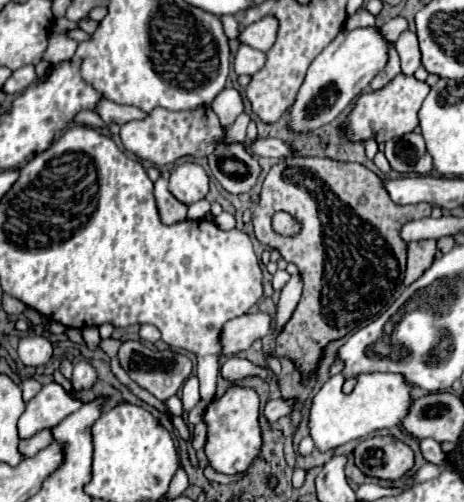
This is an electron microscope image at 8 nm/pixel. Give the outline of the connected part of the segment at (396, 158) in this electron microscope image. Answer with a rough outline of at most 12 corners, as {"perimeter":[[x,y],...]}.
{"perimeter":[[418,132],[386,142],[392,170],[428,174],[432,158]]}

